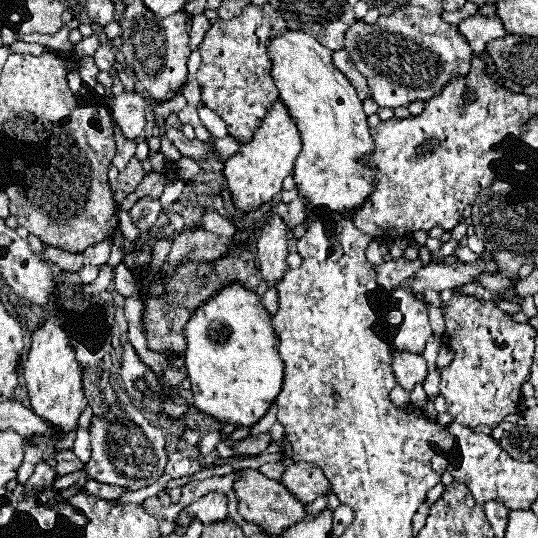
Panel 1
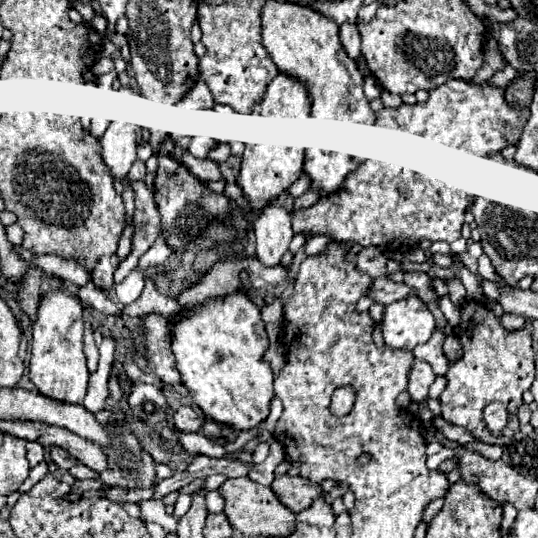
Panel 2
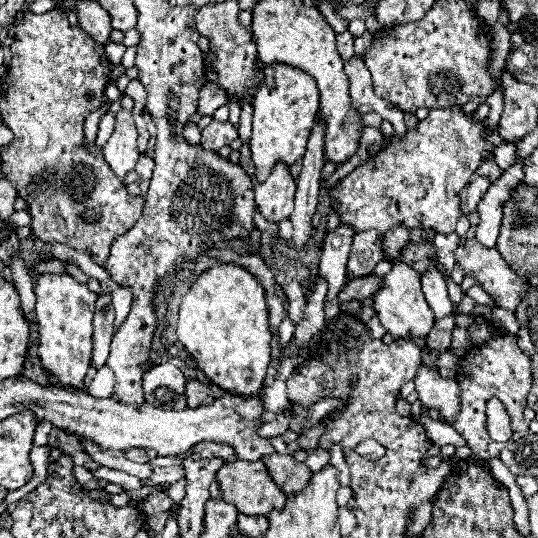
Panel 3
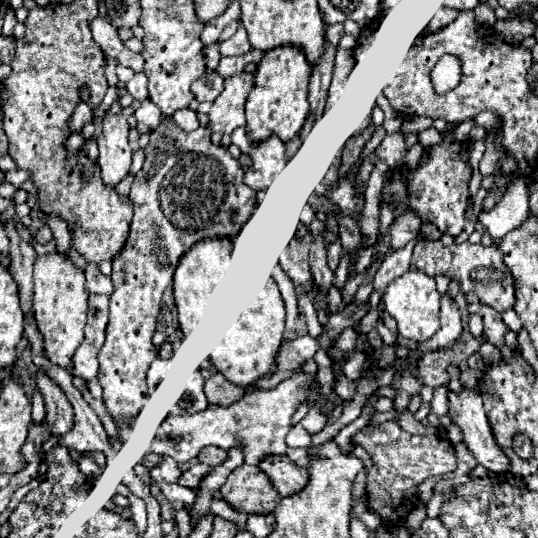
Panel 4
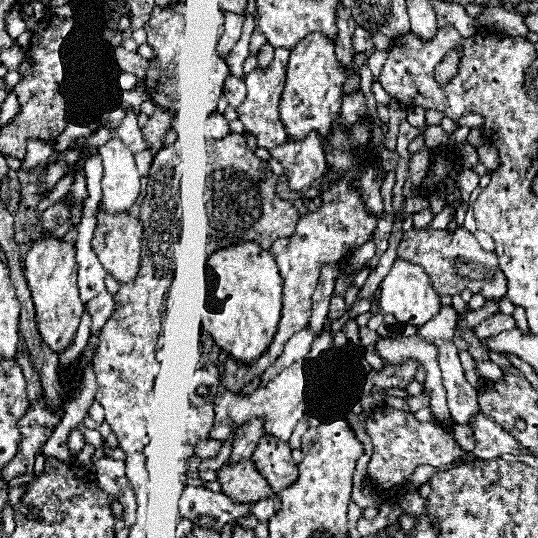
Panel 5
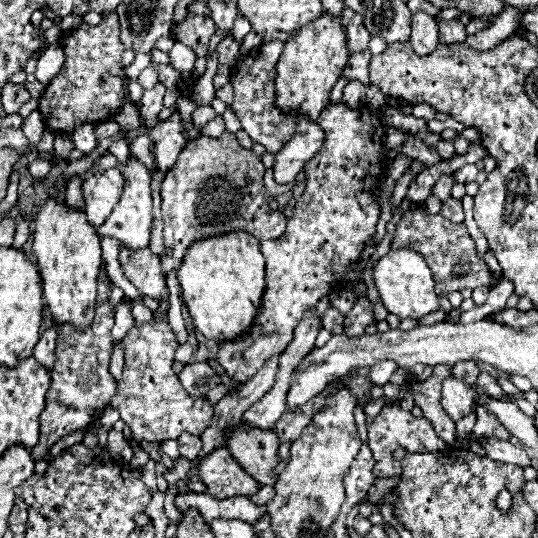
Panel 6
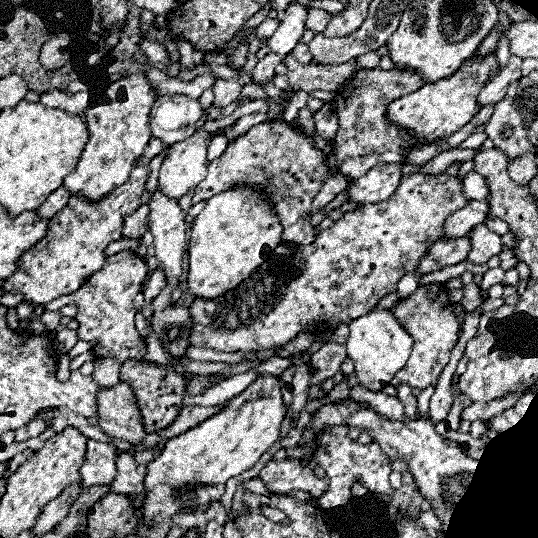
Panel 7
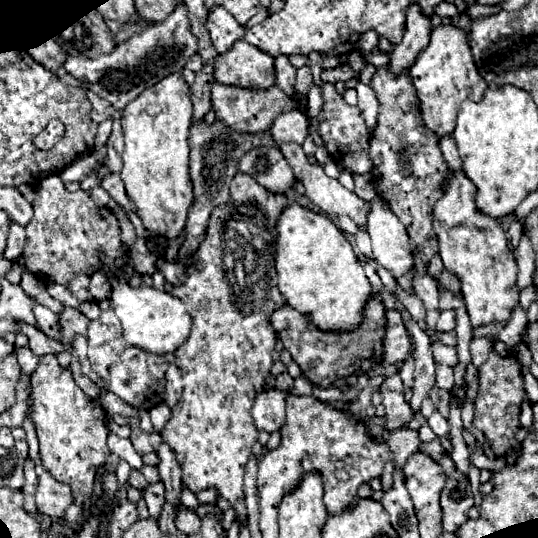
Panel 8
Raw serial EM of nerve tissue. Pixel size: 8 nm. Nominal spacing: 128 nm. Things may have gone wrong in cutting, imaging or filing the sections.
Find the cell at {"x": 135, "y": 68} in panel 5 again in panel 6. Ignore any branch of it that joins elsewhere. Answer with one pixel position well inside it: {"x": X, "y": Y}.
{"x": 168, "y": 76}

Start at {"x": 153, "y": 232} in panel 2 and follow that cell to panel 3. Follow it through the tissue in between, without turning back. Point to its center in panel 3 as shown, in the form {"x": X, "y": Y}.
{"x": 146, "y": 166}

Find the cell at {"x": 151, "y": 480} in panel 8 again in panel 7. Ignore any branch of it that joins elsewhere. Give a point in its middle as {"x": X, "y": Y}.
{"x": 507, "y": 257}

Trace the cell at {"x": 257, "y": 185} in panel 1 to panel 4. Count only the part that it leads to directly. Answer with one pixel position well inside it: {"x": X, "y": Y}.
{"x": 278, "y": 105}

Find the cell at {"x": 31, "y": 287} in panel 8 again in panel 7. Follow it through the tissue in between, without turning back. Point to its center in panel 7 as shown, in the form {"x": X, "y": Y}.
{"x": 424, "y": 398}

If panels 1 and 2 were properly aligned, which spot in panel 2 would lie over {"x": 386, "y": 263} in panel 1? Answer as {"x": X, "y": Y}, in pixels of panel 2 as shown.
{"x": 385, "y": 271}

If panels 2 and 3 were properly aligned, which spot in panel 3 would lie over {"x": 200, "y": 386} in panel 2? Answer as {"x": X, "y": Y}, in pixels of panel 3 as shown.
{"x": 203, "y": 364}

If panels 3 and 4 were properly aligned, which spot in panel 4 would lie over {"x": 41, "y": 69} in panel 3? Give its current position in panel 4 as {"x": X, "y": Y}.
{"x": 30, "y": 61}

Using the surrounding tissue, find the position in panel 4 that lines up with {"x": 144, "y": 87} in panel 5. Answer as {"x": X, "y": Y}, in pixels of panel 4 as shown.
{"x": 149, "y": 82}

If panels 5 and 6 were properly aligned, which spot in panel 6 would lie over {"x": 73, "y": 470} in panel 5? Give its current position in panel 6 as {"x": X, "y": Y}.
{"x": 85, "y": 471}

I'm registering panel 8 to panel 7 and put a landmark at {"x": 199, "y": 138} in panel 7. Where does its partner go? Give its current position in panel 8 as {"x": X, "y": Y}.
{"x": 416, "y": 290}

